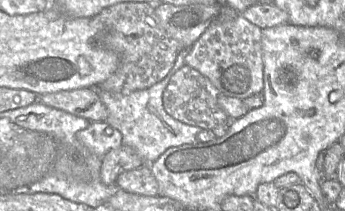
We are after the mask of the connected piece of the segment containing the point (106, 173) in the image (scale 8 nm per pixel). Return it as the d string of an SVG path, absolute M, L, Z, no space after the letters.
M122 145L103 156L100 179L106 185L114 184L121 173L142 165L142 158L132 148Z

